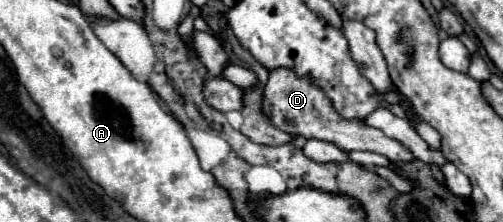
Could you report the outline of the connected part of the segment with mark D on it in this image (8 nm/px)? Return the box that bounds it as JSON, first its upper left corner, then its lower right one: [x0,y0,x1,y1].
[263,67,415,163]

